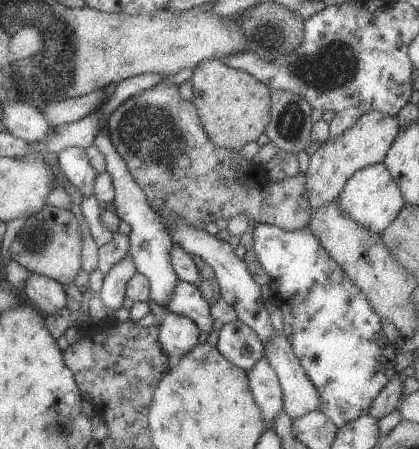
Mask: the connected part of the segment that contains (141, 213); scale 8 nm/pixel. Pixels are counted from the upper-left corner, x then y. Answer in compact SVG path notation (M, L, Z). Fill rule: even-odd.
M100 128L95 134L93 143L96 149L102 153L105 161L105 171L111 177L113 185L112 209L117 216L128 224L129 248L128 253L132 256L136 271L149 281L149 299L158 305L167 305L172 290L175 288L177 277L170 263L170 248L174 242L169 236L169 231L159 219L159 215L147 204L143 191L130 175L124 160L118 155L112 145L106 128Z

